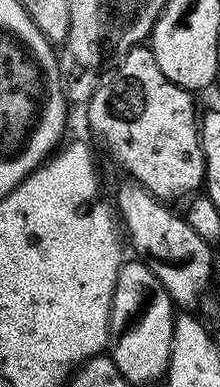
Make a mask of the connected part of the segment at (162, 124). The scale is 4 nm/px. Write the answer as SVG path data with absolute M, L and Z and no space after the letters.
M141 45L133 51L127 51L115 64L111 74L91 94L88 123L92 126L93 133L100 135L105 149L112 154L113 161L128 174L125 176L131 177L161 201L173 201L179 195L201 190L204 182L204 154L200 144L198 110L196 111L196 103L192 100L195 99L193 92L174 85L174 81L170 81L166 73L158 69L158 61L154 61L151 49Z

